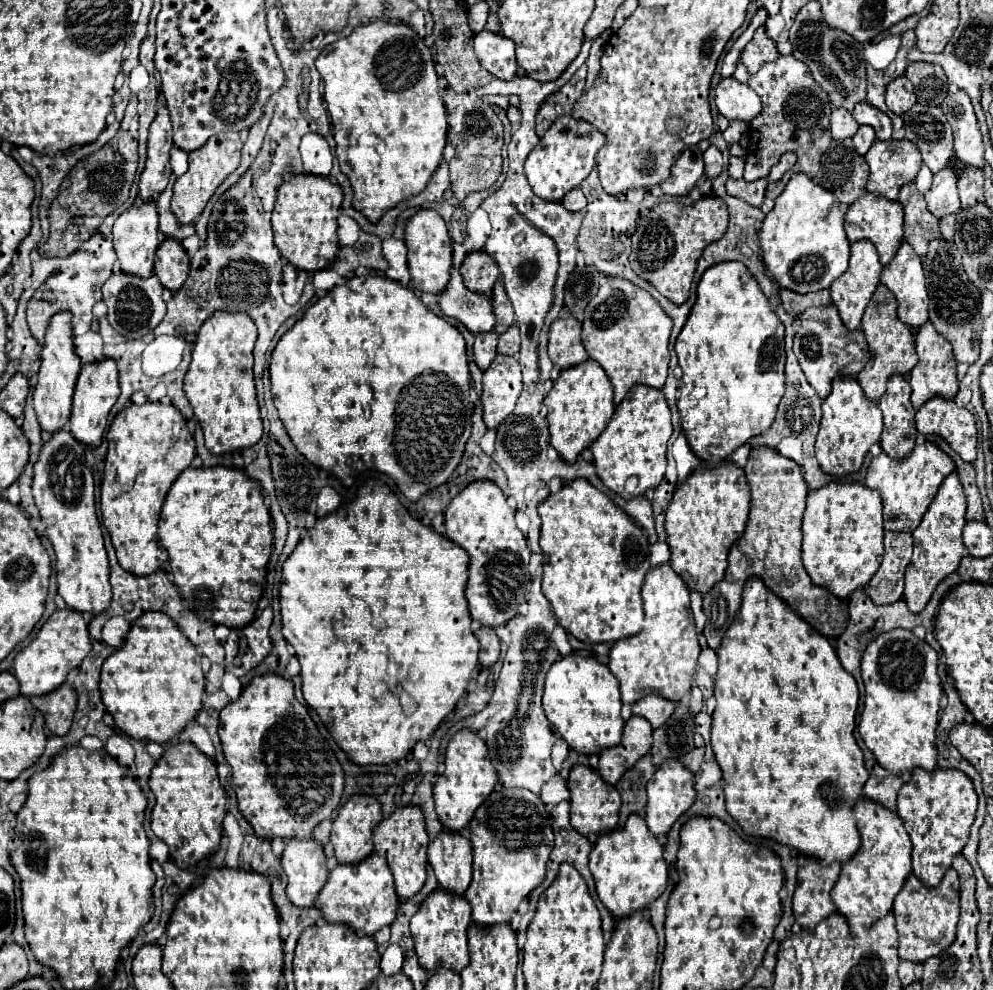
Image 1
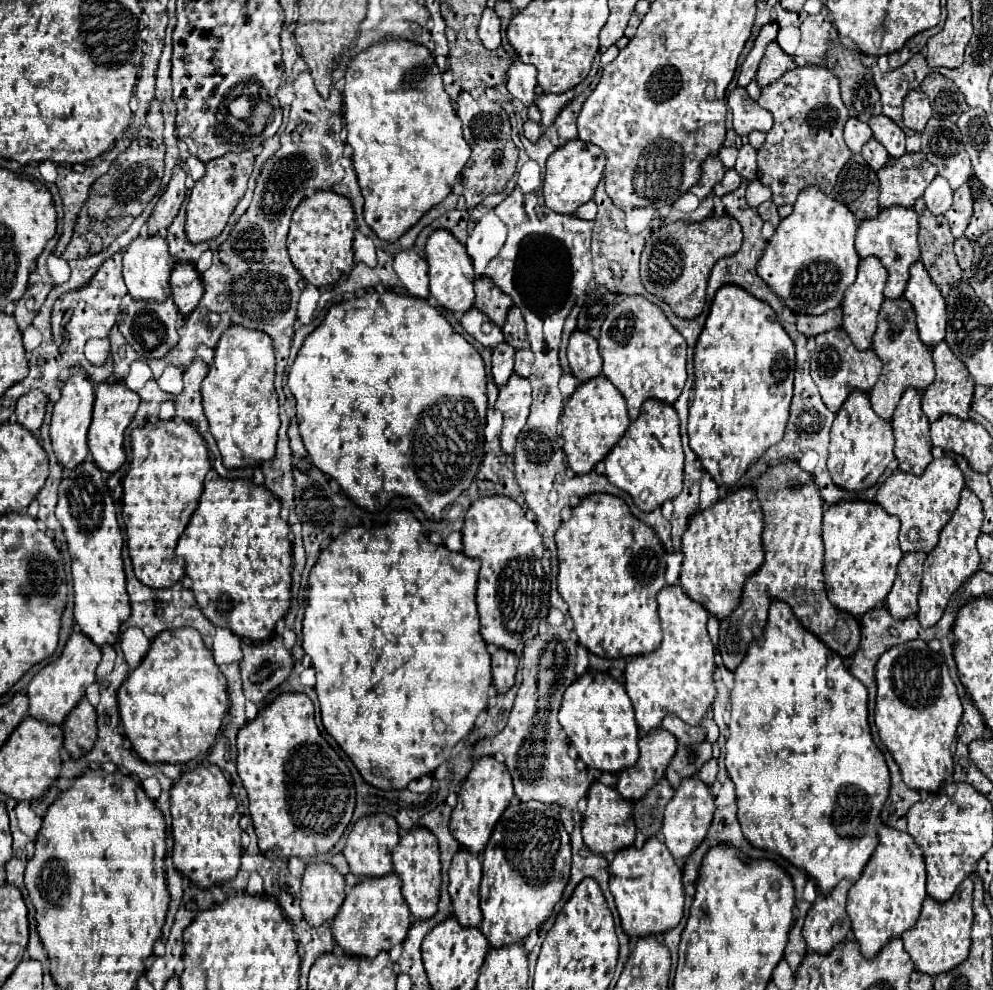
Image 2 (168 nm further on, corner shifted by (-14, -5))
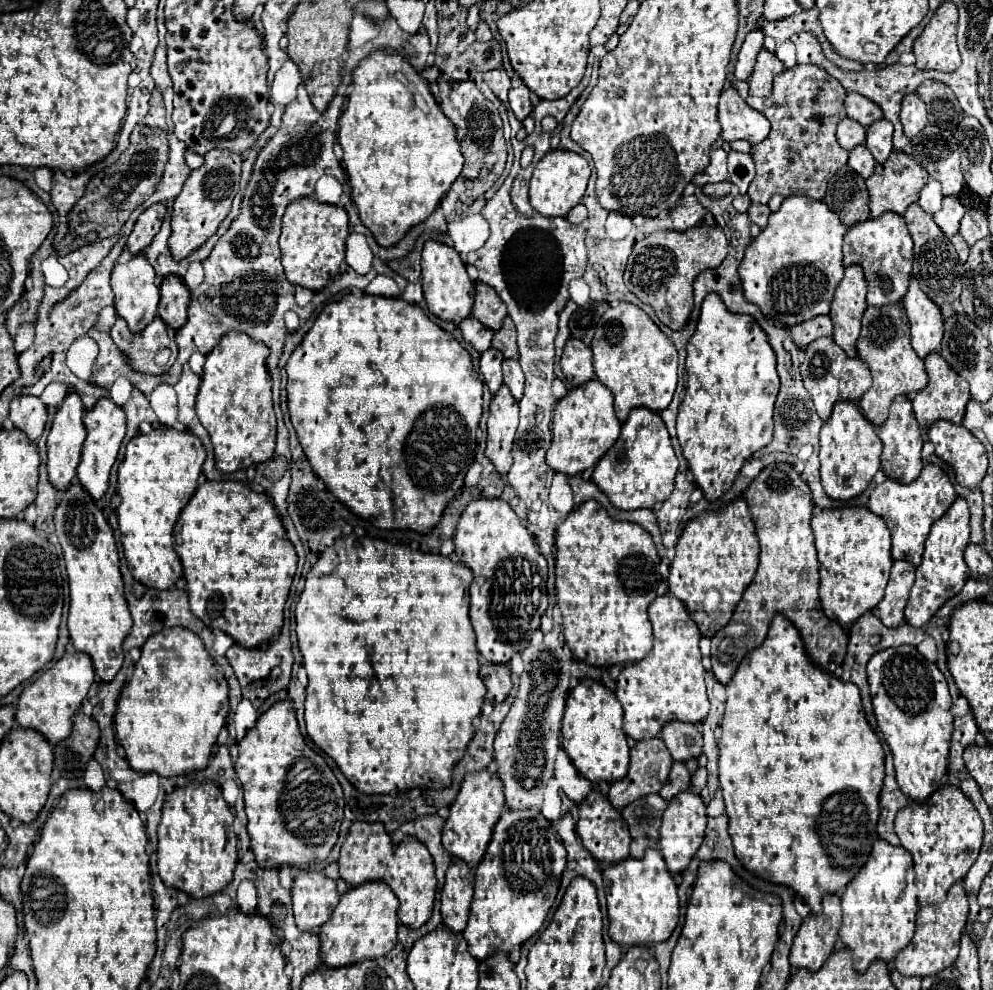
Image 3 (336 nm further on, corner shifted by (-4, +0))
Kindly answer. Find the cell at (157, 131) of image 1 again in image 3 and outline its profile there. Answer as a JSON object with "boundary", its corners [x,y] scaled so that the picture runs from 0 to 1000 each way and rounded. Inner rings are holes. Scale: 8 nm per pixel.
{"boundary":[[[156,206],[140,218],[140,222],[128,242],[128,253],[132,257],[140,257],[146,253],[146,248],[150,248],[150,244],[162,230],[164,218],[166,218],[166,206]]]}

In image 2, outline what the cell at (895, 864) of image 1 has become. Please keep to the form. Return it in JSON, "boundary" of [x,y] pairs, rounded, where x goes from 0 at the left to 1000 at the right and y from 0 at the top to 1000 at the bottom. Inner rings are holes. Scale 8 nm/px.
{"boundary":[[[887,833],[885,835],[885,854],[881,858],[881,864],[877,864],[877,868],[871,874],[865,890],[859,892],[859,896],[855,898],[855,906],[853,906],[853,924],[857,926],[859,944],[865,951],[867,963],[873,969],[877,969],[887,961],[887,957],[897,946],[907,946],[923,930],[925,920],[927,920],[927,912],[930,912],[932,906],[934,906],[934,900],[932,900],[930,860],[921,854],[921,849],[917,847],[915,841],[907,841],[907,839],[901,839],[899,835]]]}

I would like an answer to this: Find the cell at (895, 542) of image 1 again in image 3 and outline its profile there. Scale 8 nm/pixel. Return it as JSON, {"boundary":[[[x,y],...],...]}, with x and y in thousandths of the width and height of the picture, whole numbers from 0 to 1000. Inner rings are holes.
{"boundary":[[[909,566],[899,568],[891,604],[883,612],[883,622],[893,634],[899,634],[911,628],[909,616],[913,612],[913,604],[915,604],[915,596],[919,588],[921,588],[921,572]]]}

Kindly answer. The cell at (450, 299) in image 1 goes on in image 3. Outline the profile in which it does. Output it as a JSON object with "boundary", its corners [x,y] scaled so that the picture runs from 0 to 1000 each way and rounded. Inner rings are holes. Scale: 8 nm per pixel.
{"boundary":[[[476,319],[468,321],[468,323],[462,327],[462,331],[464,331],[466,341],[468,341],[482,358],[494,352],[496,335],[494,335],[490,329],[486,329],[484,325],[480,325]]]}

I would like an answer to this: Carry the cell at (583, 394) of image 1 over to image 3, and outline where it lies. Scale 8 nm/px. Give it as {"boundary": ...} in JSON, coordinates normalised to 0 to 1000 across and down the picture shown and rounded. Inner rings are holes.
{"boundary":[[[593,384],[589,390],[575,392],[573,398],[561,406],[557,416],[557,448],[551,455],[551,469],[569,481],[581,481],[591,473],[597,473],[603,463],[623,442],[625,426],[617,414],[617,398],[601,384]]]}

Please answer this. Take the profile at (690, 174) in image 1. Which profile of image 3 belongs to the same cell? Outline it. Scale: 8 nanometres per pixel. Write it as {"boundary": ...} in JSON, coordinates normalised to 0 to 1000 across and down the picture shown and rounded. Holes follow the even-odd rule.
{"boundary":[[[722,149],[722,152],[716,154],[716,166],[712,168],[712,172],[702,176],[698,180],[698,184],[702,188],[710,188],[710,186],[726,184],[726,182],[734,182],[734,176],[732,176],[732,154],[728,149]]]}

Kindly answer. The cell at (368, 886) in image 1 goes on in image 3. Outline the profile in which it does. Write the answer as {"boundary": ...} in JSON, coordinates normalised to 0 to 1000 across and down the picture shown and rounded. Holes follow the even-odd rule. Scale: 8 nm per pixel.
{"boundary":[[[386,889],[368,891],[360,897],[351,897],[349,903],[343,905],[339,917],[331,931],[321,937],[323,949],[323,970],[333,978],[343,978],[349,974],[360,974],[364,970],[380,970],[390,966],[400,952],[400,905],[388,895]]]}

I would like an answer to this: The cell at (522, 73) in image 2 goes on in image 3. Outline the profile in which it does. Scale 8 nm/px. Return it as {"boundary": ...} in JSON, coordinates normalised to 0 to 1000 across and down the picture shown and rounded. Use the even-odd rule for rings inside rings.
{"boundary":[[[519,79],[517,81],[517,89],[513,93],[513,107],[515,107],[515,111],[517,111],[517,115],[519,115],[519,119],[523,123],[529,121],[535,115],[535,111],[537,111],[533,95],[535,95],[533,89],[523,79]]]}

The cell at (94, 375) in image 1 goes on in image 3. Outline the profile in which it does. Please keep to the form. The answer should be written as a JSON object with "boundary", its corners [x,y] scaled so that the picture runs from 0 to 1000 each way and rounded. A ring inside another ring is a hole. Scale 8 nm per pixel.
{"boundary":[[[104,402],[96,408],[94,414],[86,416],[84,426],[86,426],[86,432],[88,432],[88,442],[84,446],[82,467],[78,471],[78,485],[92,499],[94,505],[100,505],[102,501],[106,501],[106,497],[110,493],[110,477],[112,477],[112,471],[118,465],[122,444],[126,442],[126,436],[128,436],[126,416],[120,410],[116,410],[110,402]]]}

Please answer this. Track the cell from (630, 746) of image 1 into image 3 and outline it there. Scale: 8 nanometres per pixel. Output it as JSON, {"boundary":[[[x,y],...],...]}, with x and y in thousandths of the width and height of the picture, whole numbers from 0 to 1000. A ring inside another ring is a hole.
{"boundary":[[[666,745],[644,747],[635,756],[633,782],[627,788],[615,792],[613,810],[617,816],[627,818],[633,814],[633,810],[639,810],[650,802],[664,800],[670,792],[670,786],[674,784],[676,772],[678,766]]]}

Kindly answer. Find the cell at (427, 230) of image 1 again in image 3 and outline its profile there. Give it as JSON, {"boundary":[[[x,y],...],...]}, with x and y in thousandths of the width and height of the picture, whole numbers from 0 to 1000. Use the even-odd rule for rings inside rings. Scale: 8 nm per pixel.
{"boundary":[[[434,242],[426,251],[424,271],[426,271],[424,289],[426,289],[426,297],[428,297],[428,305],[430,305],[432,315],[438,317],[444,323],[458,325],[458,327],[472,321],[474,311],[476,311],[478,287],[472,283],[464,259],[454,248],[448,248],[448,246],[442,246],[442,244]]]}

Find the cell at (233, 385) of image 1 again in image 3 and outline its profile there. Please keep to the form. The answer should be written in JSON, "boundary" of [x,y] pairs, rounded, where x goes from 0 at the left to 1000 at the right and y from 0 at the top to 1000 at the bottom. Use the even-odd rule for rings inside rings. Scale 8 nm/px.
{"boundary":[[[231,335],[225,339],[225,343],[215,352],[212,358],[208,358],[208,366],[206,366],[206,378],[202,382],[202,392],[200,392],[200,398],[198,398],[198,420],[202,424],[202,428],[206,430],[206,434],[210,436],[212,440],[212,446],[215,446],[215,453],[217,453],[217,471],[223,475],[223,477],[237,477],[237,475],[243,475],[243,473],[251,473],[255,469],[263,469],[263,467],[269,467],[275,459],[277,459],[277,440],[279,440],[279,424],[277,424],[277,416],[275,416],[275,406],[273,406],[273,382],[271,382],[271,376],[269,376],[269,364],[271,360],[271,352],[265,349],[263,345],[257,345],[253,343],[251,339],[243,337],[243,335]]]}

